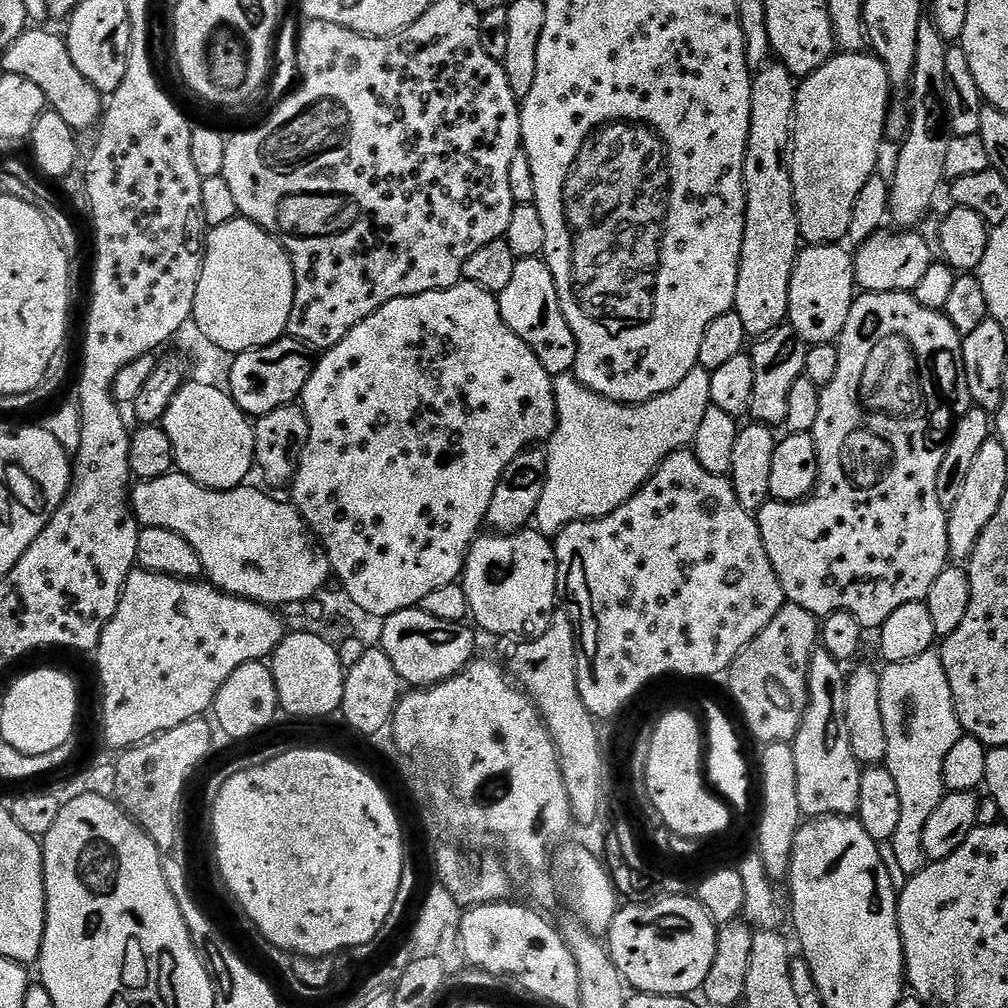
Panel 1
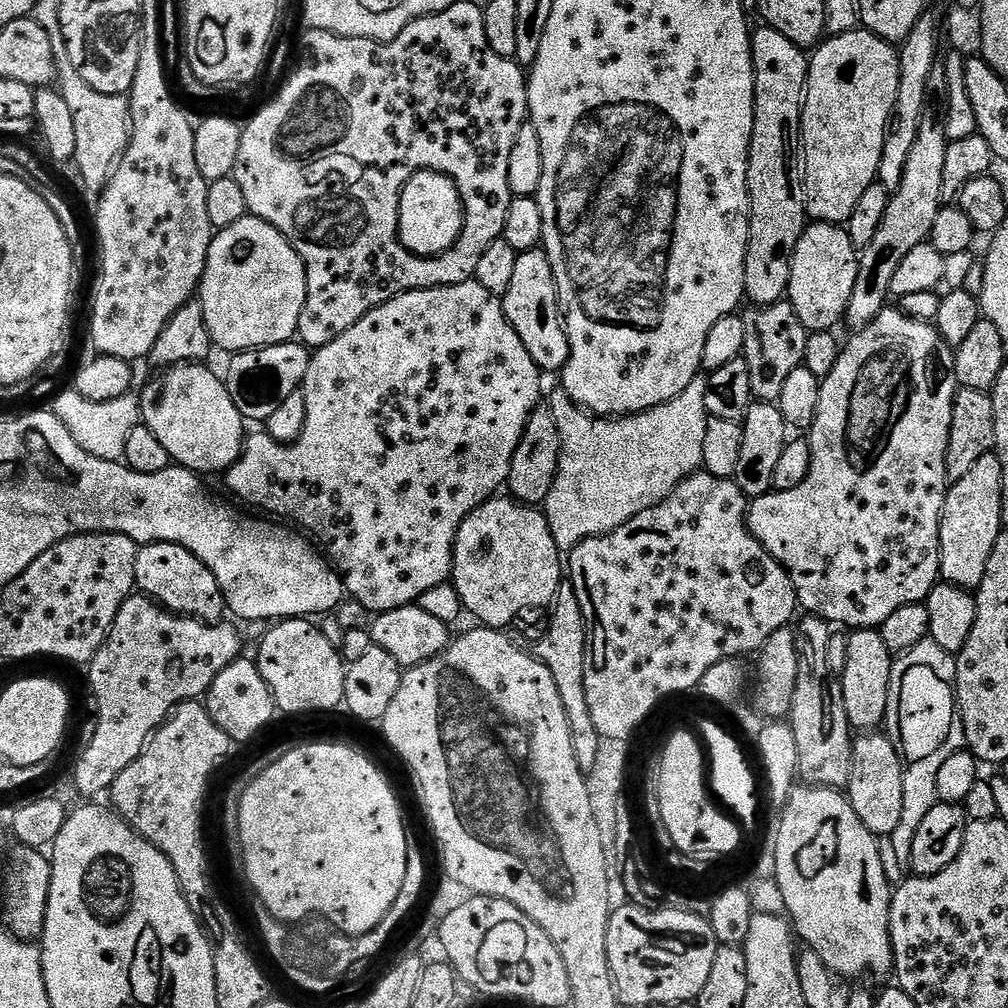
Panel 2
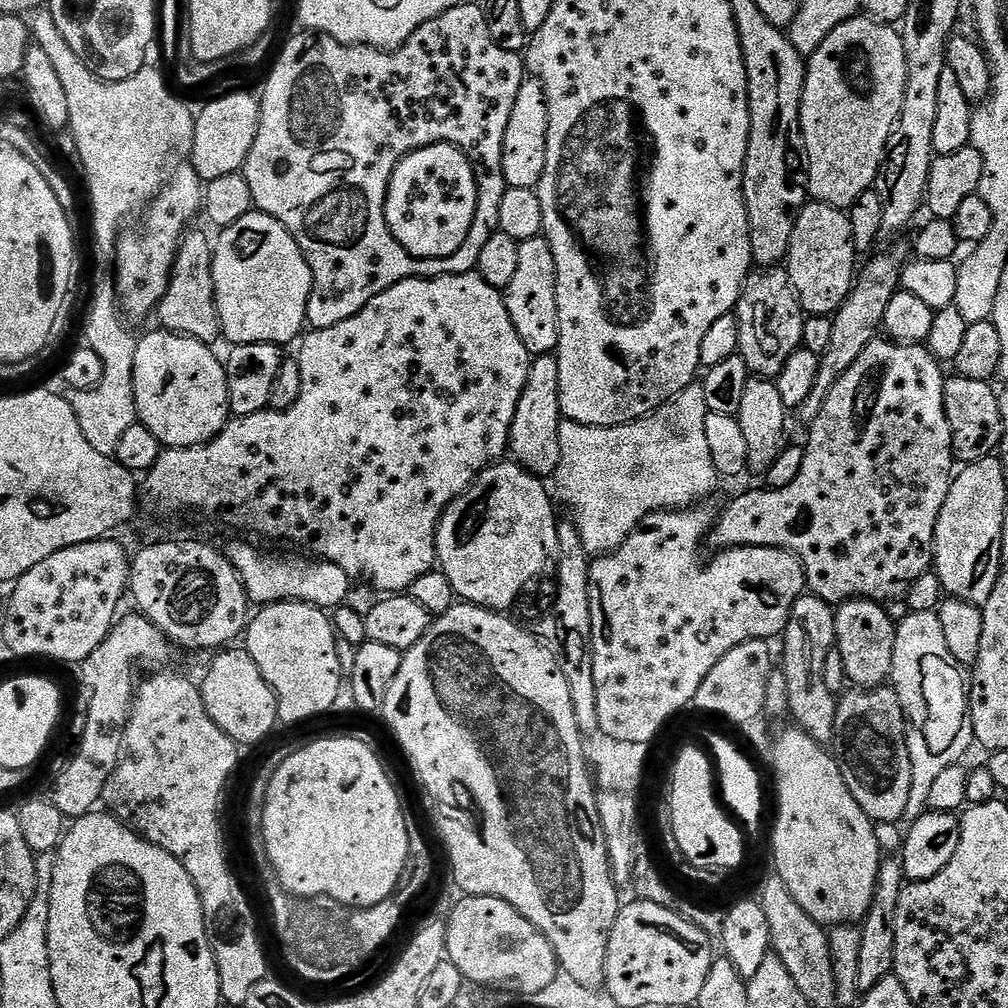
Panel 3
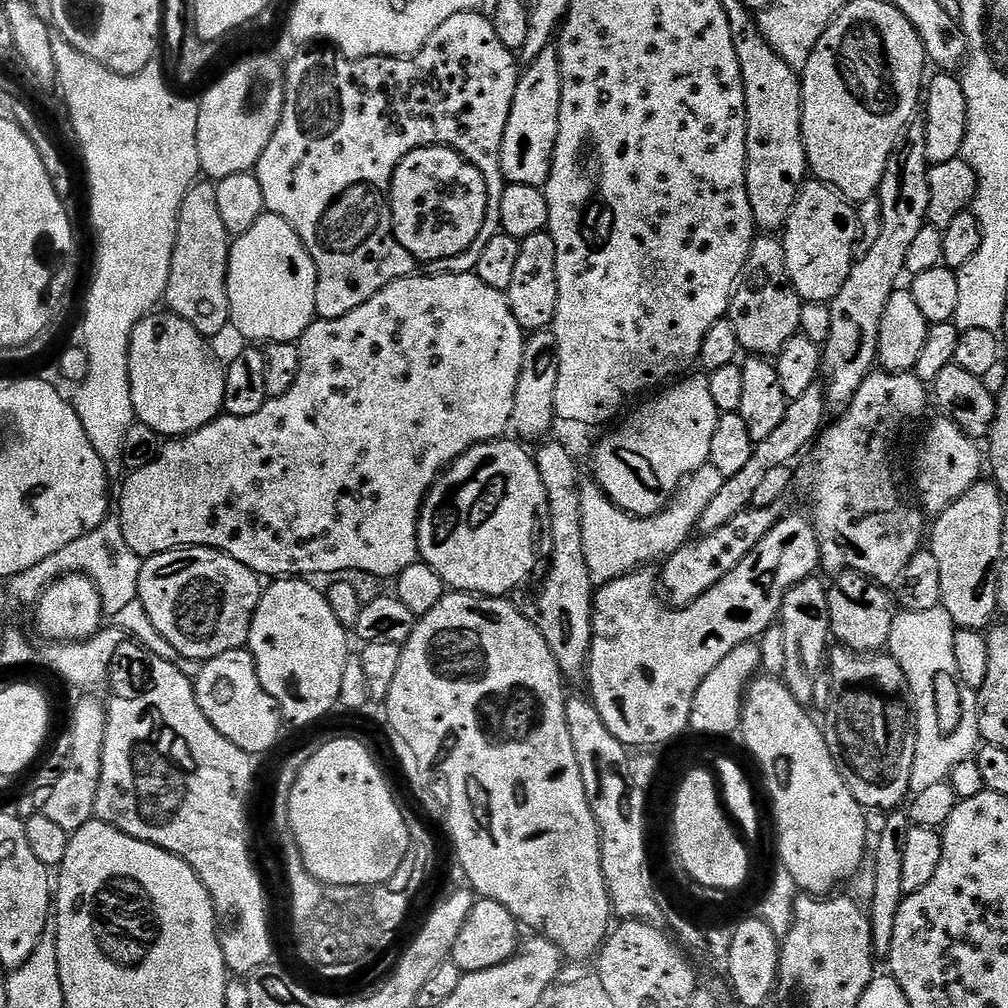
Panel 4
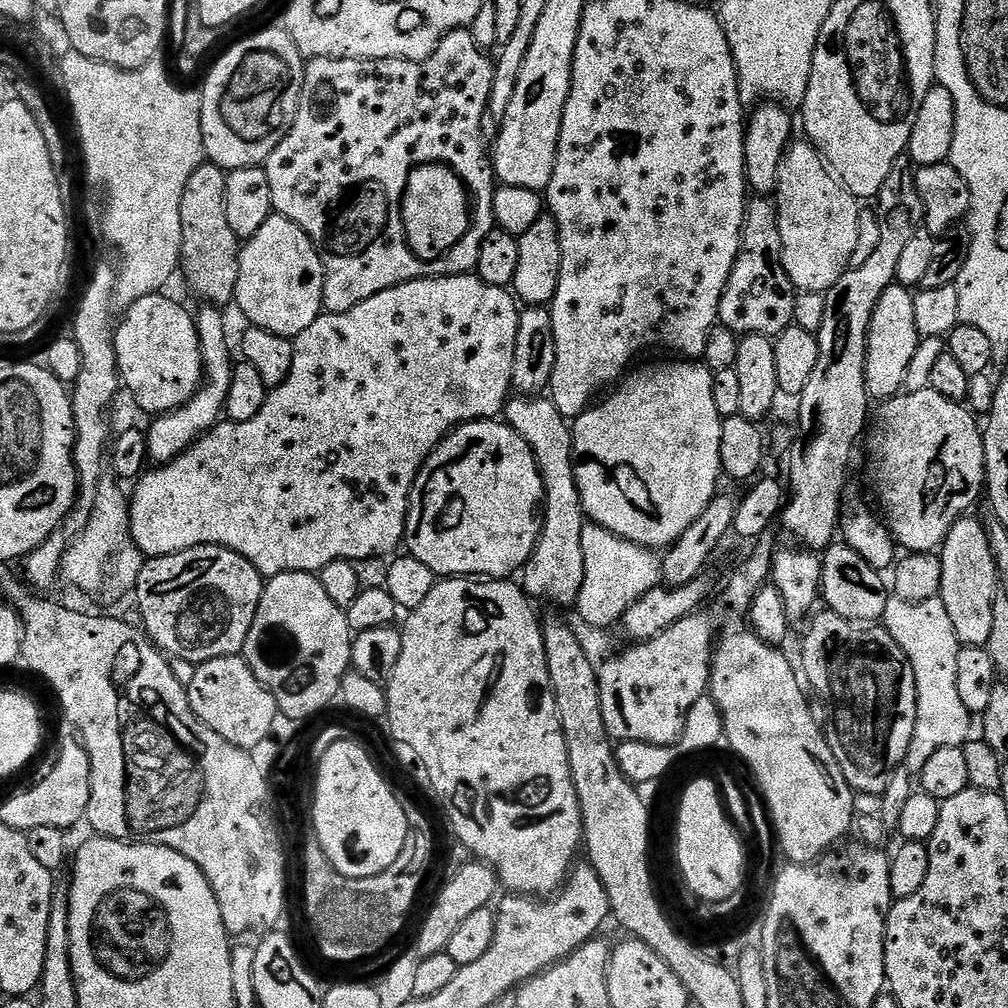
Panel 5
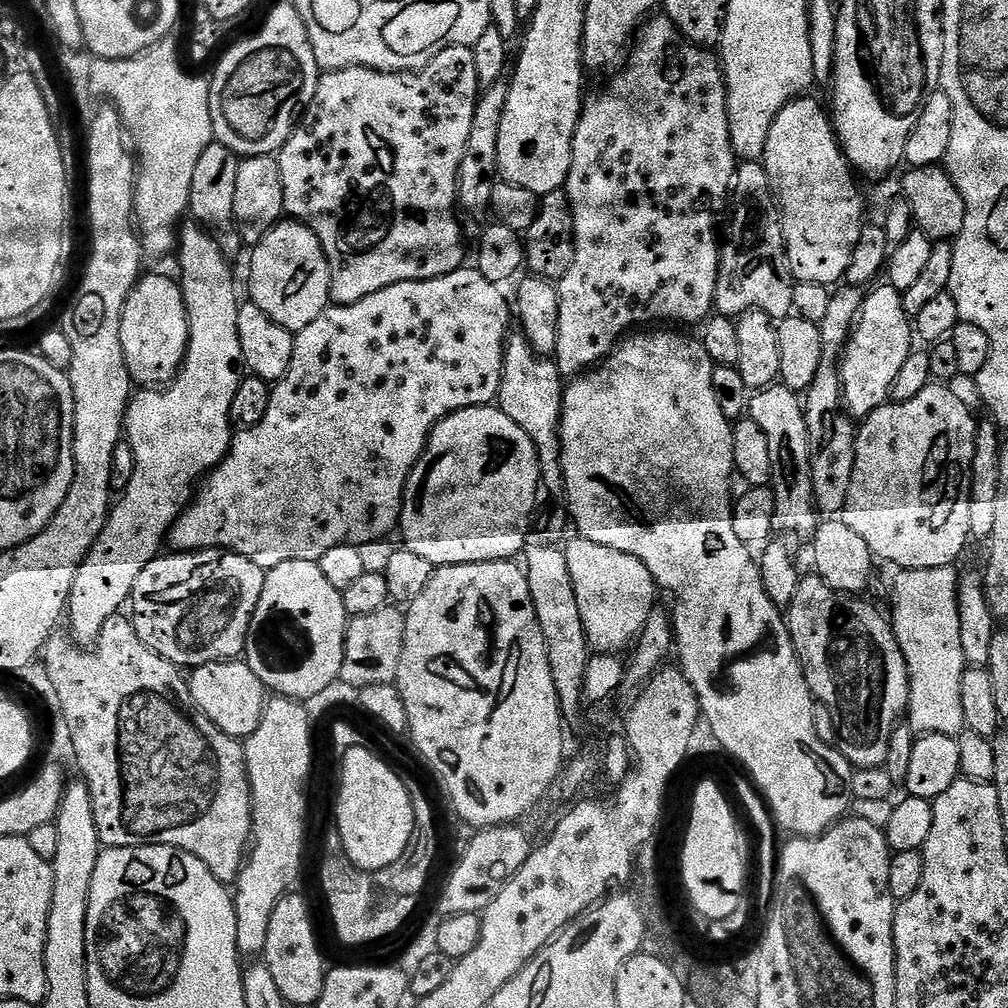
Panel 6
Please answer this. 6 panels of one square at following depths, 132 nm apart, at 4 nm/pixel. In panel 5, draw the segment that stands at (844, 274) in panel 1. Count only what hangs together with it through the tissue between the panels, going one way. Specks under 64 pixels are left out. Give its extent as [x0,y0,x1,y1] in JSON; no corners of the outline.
[774,143,862,293]

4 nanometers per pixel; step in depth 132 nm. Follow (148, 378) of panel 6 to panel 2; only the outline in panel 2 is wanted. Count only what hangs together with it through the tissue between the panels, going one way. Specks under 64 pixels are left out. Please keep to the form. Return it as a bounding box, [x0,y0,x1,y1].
[138,362,246,474]

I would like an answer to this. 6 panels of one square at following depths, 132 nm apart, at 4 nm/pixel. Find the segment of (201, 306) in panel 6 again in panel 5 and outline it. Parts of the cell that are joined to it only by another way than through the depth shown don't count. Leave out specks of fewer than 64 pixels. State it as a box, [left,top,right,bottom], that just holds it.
[146,307,234,465]

